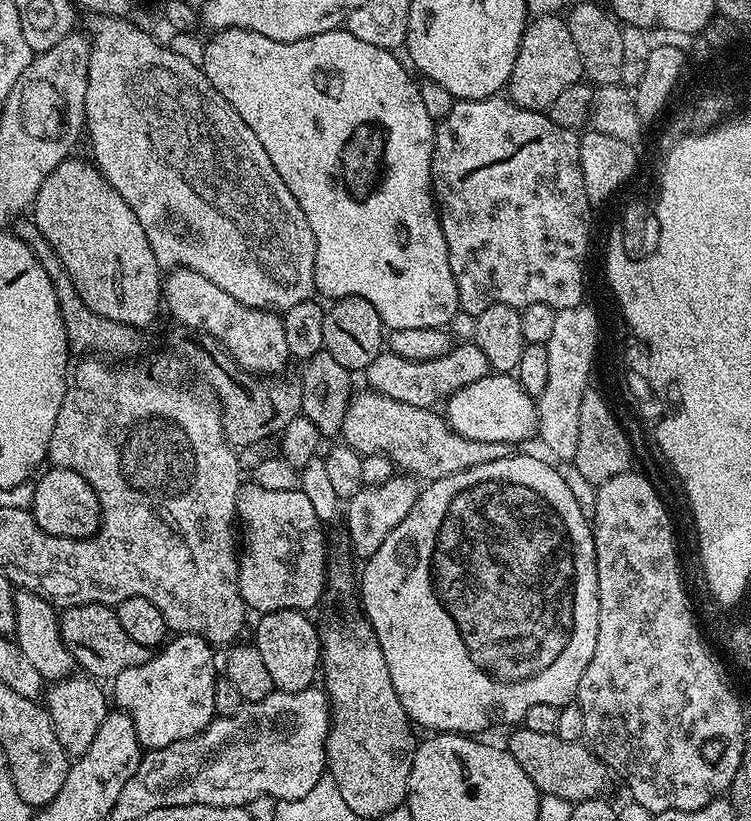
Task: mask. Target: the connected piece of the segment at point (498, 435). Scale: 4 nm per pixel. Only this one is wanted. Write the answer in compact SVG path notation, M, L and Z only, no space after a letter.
M490 374L486 378L478 378L478 382L462 386L454 395L449 396L446 407L448 407L448 412L446 411L448 426L463 437L478 438L480 442L502 442L519 446L523 440L535 437L538 432L537 401L530 394L526 394L526 390L512 374Z

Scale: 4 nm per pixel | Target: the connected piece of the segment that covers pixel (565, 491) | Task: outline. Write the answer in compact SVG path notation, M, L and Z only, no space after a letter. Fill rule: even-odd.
M513 454L502 458L498 462L486 462L482 466L474 466L470 470L462 470L458 474L450 474L450 478L442 478L425 483L420 489L420 496L416 500L415 506L410 510L410 514L406 514L406 518L402 522L398 522L398 526L394 526L394 530L390 530L390 538L386 538L386 542L382 542L382 546L378 546L378 550L374 550L374 554L363 565L362 571L358 576L358 597L364 603L362 607L363 615L367 616L368 621L372 624L374 634L378 638L378 642L382 646L382 654L386 658L386 666L390 670L390 682L394 682L394 690L398 694L398 698L402 702L402 706L406 710L409 720L413 725L424 728L432 728L433 733L442 732L459 732L461 734L484 734L491 724L510 724L516 726L523 721L526 710L530 710L530 706L554 706L555 708L563 708L566 704L571 704L576 699L576 691L578 690L578 682L582 682L582 674L586 670L586 666L590 666L590 658L594 658L594 646L598 642L598 570L596 569L596 547L594 546L594 538L592 537L592 526L586 512L580 509L580 504L576 501L576 496L572 493L570 485L564 481L564 476L556 468L551 468L544 460L539 460L536 456L519 456Z

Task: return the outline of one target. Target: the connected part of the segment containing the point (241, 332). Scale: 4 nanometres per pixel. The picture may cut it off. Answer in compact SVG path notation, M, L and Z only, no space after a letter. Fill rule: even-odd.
M173 268L163 277L162 280L162 304L177 321L177 325L195 330L197 333L205 332L212 336L213 341L225 348L241 366L245 373L255 374L261 378L276 378L287 364L290 364L290 357L286 350L286 334L282 330L282 319L275 311L262 308L251 308L238 298L230 298L226 290L214 286L210 278L198 274L189 268Z

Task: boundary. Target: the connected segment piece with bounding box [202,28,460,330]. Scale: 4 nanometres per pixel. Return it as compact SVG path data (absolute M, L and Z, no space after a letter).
M226 28L215 33L216 36L204 45L204 63L202 65L206 78L226 102L240 117L250 130L254 130L254 138L262 142L262 150L270 154L270 162L274 162L274 170L278 170L278 178L286 182L290 194L302 206L302 214L306 214L306 222L310 222L310 230L316 239L314 254L314 282L317 293L321 297L339 298L341 296L357 296L366 298L374 310L378 310L378 318L382 318L388 330L422 330L423 328L444 328L448 326L460 312L458 302L458 286L454 282L454 270L450 270L450 254L446 246L444 231L440 225L440 213L432 191L432 155L434 154L434 138L436 124L426 114L422 103L419 83L408 77L409 69L400 65L395 51L378 46L370 46L370 42L361 42L346 30L314 34L310 38L302 38L298 42L274 42L274 38L266 38L266 34L256 34L254 30L245 28Z

